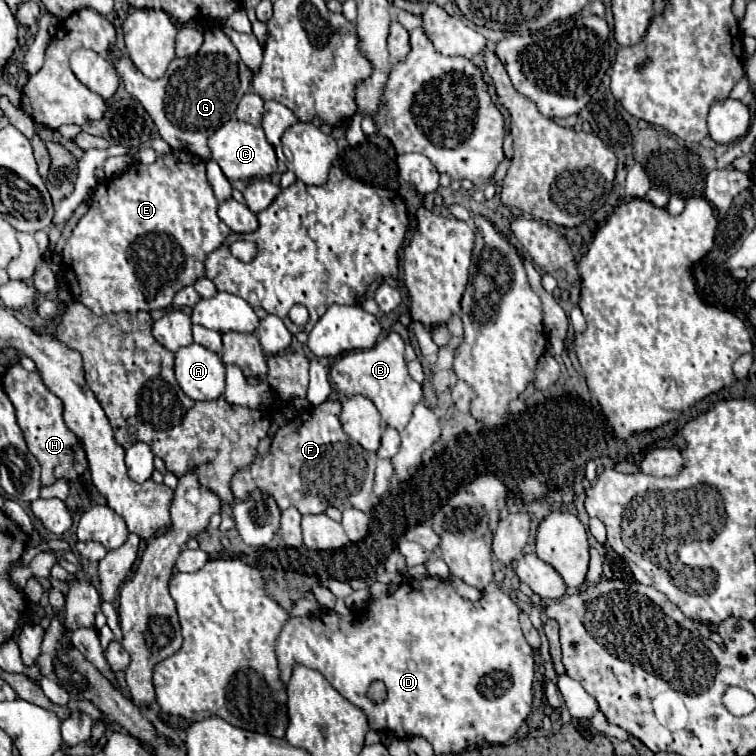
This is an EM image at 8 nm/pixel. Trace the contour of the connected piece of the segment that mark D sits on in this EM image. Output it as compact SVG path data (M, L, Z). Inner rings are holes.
M426 577L424 591L410 587L410 583L402 583L392 595L380 601L368 601L366 607L352 611L352 621L336 611L292 617L278 637L276 655L284 685L296 663L318 669L340 695L366 713L370 729L392 731L400 739L424 737L434 747L436 755L460 753L468 745L482 741L492 745L506 743L514 737L532 709L530 687L536 663L534 651L522 635L518 613L520 609L514 599L496 583L482 589L478 601L468 601L456 593L452 577L440 581ZM372 681L386 683L388 697L380 705L374 705L366 695Z

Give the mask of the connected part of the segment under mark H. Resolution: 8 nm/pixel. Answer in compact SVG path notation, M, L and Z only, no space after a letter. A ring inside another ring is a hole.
M20 363L12 365L4 373L2 387L14 405L18 425L24 431L28 449L42 465L42 485L50 485L58 477L64 477L66 481L78 479L88 469L88 459L86 459L80 439L62 421L62 401L56 395L52 395L52 391L48 391L48 387L44 385L44 381L38 373L26 371ZM40 399L44 399L42 409L38 409Z

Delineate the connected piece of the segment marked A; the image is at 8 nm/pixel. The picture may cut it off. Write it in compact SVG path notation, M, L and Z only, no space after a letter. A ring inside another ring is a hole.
M198 343L176 351L174 375L182 391L194 401L212 401L224 393L224 365L220 357Z

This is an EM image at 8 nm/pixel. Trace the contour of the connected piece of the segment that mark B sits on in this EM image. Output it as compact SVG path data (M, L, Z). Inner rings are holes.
M390 331L384 339L380 339L372 349L352 351L338 357L330 367L330 379L344 397L362 395L370 399L376 405L378 413L382 415L384 423L398 431L406 427L408 419L412 417L414 405L422 399L422 385L416 383L406 369L404 341L394 331Z

